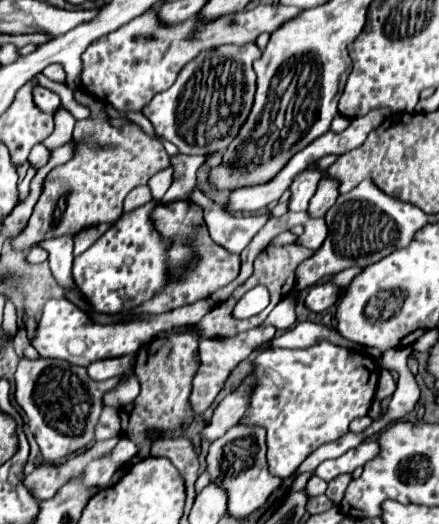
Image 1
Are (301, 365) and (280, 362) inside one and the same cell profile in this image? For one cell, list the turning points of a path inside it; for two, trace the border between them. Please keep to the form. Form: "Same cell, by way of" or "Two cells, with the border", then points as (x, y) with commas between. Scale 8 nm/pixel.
Same cell, by way of (290, 367)

